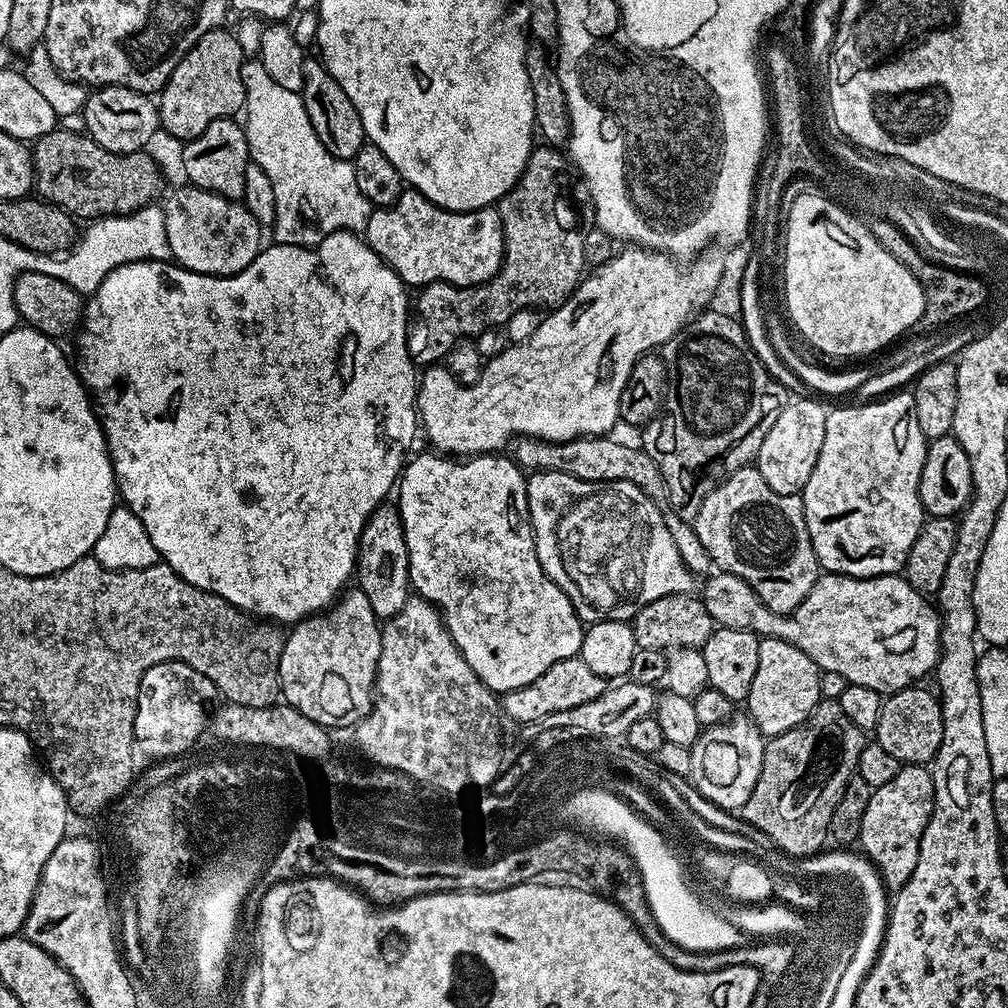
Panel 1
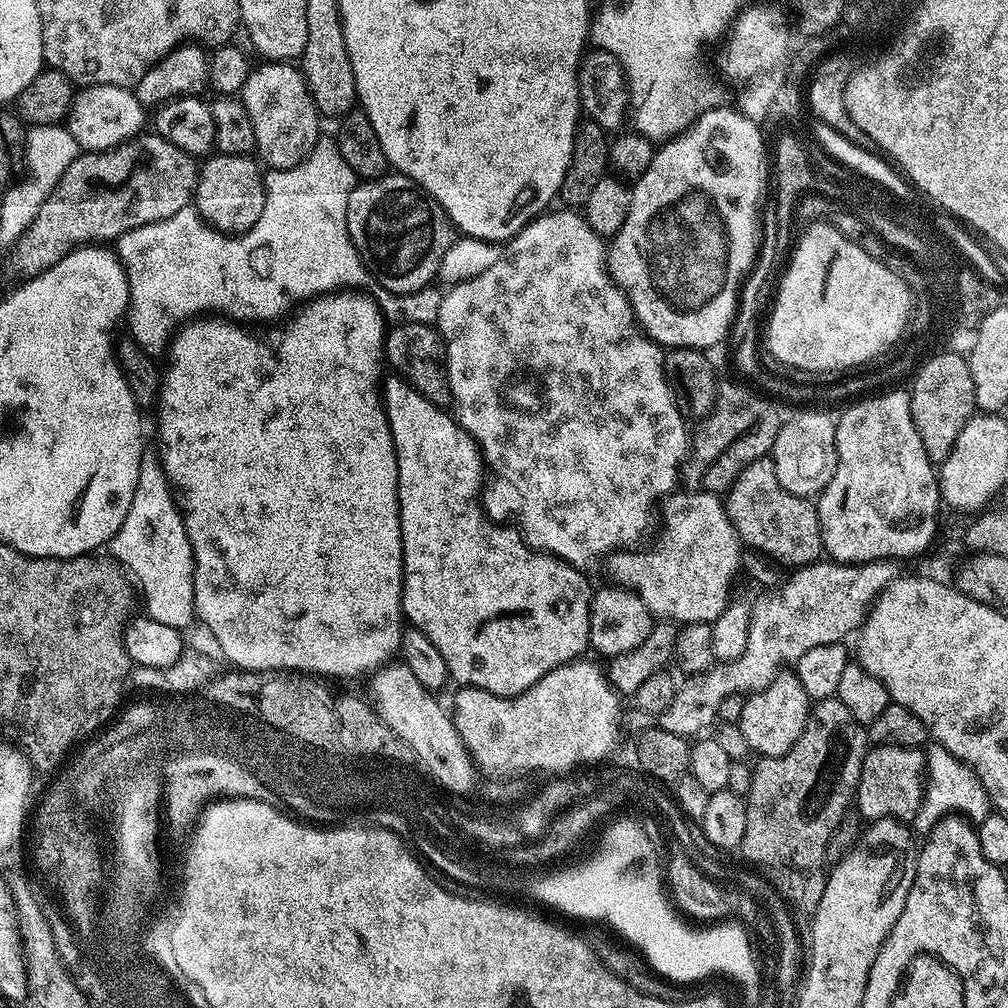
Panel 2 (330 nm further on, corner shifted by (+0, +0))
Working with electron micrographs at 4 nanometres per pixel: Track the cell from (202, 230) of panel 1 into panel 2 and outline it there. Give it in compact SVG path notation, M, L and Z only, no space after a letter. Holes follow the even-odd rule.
M212 154L199 165L194 207L200 211L200 217L203 220L207 220L220 232L229 234L249 232L254 226L254 222L258 222L258 218L262 218L262 210L266 202L265 173L260 172L261 165L252 159L251 155Z

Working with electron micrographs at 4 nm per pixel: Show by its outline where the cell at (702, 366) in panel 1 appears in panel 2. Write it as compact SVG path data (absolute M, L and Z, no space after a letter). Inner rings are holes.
M740 384L719 385L712 413L699 421L700 429L697 432L695 429L690 440L690 459L682 472L683 479L684 476L688 479L689 489L727 493L738 474L742 474L742 470L750 466L750 462L771 453L778 438L782 416L776 413L771 399L765 398L751 387L748 388L743 388Z

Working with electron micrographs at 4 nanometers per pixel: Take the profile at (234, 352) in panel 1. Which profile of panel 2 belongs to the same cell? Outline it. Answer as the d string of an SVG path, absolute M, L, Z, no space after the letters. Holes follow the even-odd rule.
M330 294L326 297L317 297L310 300L302 312L297 311L287 321L285 328L280 326L268 326L265 332L251 332L251 327L241 326L228 318L205 318L195 319L181 329L170 350L172 365L168 372L163 373L161 402L158 406L160 412L160 440L164 443L162 459L164 472L173 489L178 493L178 507L184 517L184 529L192 543L192 561L196 564L194 574L194 606L196 607L195 619L201 620L208 627L210 635L216 639L220 652L229 660L229 665L246 672L272 674L277 670L291 670L296 674L312 673L324 675L327 678L333 676L360 676L363 672L369 674L384 668L400 651L402 637L402 605L404 603L404 547L402 546L402 530L400 529L400 503L398 502L398 462L396 451L392 441L392 431L388 425L388 413L384 411L382 403L382 375L380 376L380 364L385 359L384 341L386 333L386 321L380 307L375 300L362 294Z

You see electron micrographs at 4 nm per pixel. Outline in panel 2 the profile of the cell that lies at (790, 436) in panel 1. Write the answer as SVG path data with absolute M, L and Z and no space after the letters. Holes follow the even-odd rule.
M800 412L793 420L785 419L770 455L778 482L782 482L790 494L819 497L836 469L836 420L824 412Z

